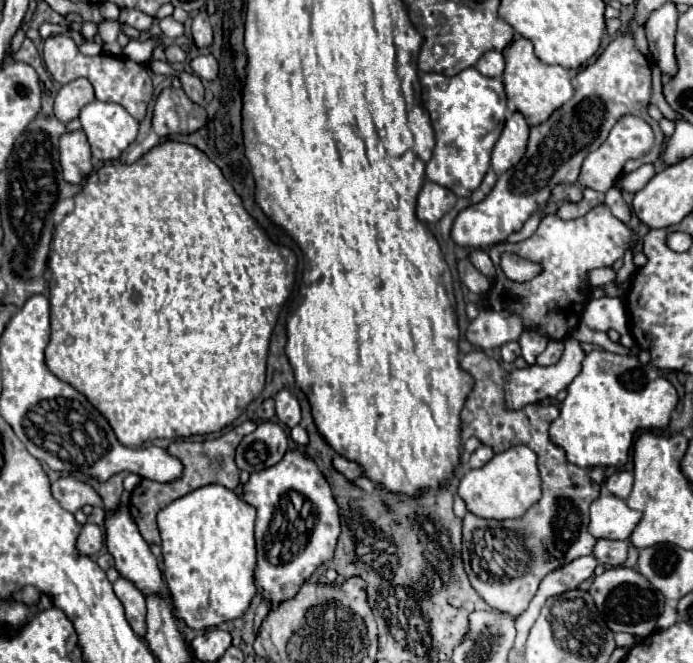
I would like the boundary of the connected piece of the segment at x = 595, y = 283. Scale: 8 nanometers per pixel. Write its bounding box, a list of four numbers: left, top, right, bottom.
[587,269,615,287]

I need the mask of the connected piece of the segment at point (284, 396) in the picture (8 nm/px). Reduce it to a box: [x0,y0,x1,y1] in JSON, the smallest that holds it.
[275,391,301,427]

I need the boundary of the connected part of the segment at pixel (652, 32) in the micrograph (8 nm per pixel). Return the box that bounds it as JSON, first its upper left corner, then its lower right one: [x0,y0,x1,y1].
[645,1,677,77]

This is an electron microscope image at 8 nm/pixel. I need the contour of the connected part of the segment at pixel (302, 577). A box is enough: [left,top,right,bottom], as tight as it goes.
[243,447,341,603]

